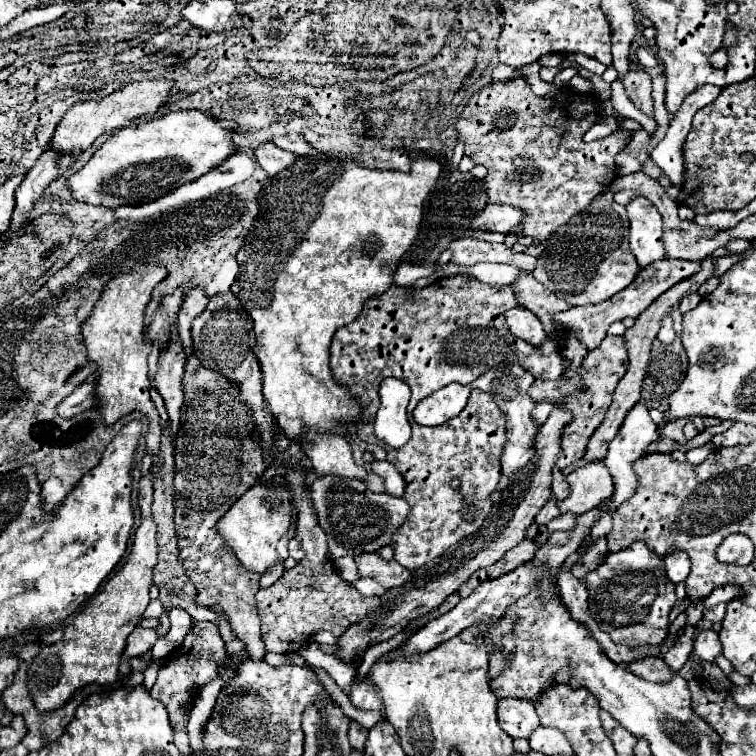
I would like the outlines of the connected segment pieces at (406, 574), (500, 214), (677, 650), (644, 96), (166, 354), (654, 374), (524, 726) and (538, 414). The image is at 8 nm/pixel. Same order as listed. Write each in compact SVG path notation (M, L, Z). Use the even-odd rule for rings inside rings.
M367 553L367 555L357 555L357 569L361 577L371 577L377 583L381 583L385 589L397 587L407 583L411 579L411 571L407 571L403 565L397 561L387 561L377 553Z
M487 205L485 211L473 219L471 229L487 229L487 231L497 231L497 233L509 233L511 229L519 227L523 221L523 211L517 207L507 207L507 205Z
M685 626L685 633L679 637L679 643L677 643L677 647L673 647L665 657L663 657L663 661L667 663L667 667L671 669L671 671L681 671L681 667L685 665L685 661L687 661L687 657L689 657L689 653L691 653L691 645L693 645L694 634L696 631L696 627L693 626Z
M631 69L623 77L625 91L633 105L645 115L653 117L653 97L651 97L651 77L643 69Z
M171 343L159 357L159 373L155 377L155 389L161 393L169 423L171 423L171 439L175 441L175 433L179 433L181 427L181 405L183 405L183 387L181 377L187 363L187 353L179 343Z
M677 337L671 345L663 345L657 339L651 345L651 359L647 367L647 375L643 381L641 401L649 409L667 411L669 393L683 383L683 375L687 375L687 355L681 345L681 337Z
M499 699L497 717L501 729L513 739L529 739L535 727L539 727L537 711L527 699Z
M537 403L535 405L535 411L533 411L533 417L537 423L545 423L545 419L549 417L549 413L555 409L555 405L551 403Z

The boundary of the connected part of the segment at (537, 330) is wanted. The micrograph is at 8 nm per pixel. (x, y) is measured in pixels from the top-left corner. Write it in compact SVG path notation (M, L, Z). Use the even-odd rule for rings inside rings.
M515 307L505 313L505 319L507 319L507 325L515 337L531 343L533 347L543 345L543 339L547 335L543 331L541 321L531 311L527 311L525 307Z

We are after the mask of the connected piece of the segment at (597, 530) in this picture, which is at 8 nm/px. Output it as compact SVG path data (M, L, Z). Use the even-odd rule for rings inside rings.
M637 403L637 405L627 413L627 417L625 417L625 421L623 421L619 433L615 435L615 439L609 443L609 451L607 451L607 457L605 457L605 465L607 465L607 469L609 469L611 475L613 475L613 481L615 481L615 493L613 493L609 499L603 501L605 511L601 513L601 517L597 519L597 523L593 523L589 535L587 535L585 541L581 543L581 547L579 547L579 551L577 551L579 557L585 555L585 551L589 549L589 545L593 545L597 539L605 537L605 535L611 531L615 509L617 509L625 499L629 499L629 497L633 495L635 487L637 487L637 473L633 471L633 461L637 461L639 457L643 457L645 447L647 447L651 441L655 441L657 437L659 437L659 435L657 435L657 425L651 421L647 407L645 407L643 403Z

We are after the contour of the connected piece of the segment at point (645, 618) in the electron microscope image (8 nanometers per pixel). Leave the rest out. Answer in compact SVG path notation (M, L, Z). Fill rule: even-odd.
M635 541L631 547L609 553L607 559L585 577L589 591L589 611L599 627L611 635L615 643L637 647L643 643L657 645L667 637L669 611L677 601L675 583L665 579L663 559Z

